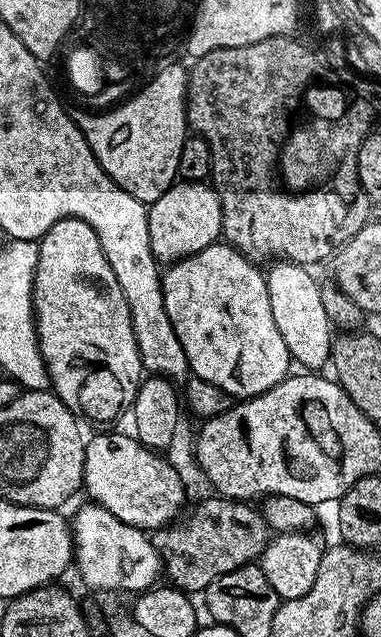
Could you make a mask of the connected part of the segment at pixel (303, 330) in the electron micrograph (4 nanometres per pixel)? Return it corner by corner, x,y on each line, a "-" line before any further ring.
277,260
267,270
267,293
270,295
271,314
278,326
279,334
286,342
289,356
308,371
316,371
327,366
331,358
334,333
326,307
322,304
321,284
315,280
307,266
293,261

